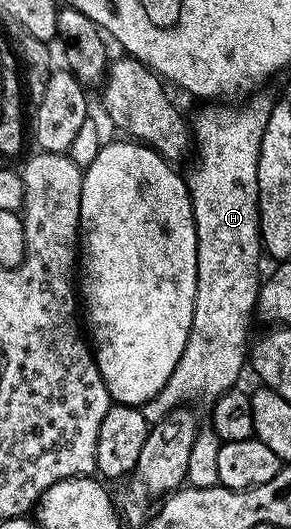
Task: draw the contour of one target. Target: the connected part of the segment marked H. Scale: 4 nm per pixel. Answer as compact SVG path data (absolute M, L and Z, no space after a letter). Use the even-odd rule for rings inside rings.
M259 92L251 96L247 105L229 109L226 103L210 103L207 109L192 117L192 141L196 146L198 162L194 170L185 174L186 188L190 191L190 202L196 223L196 299L192 327L184 355L176 363L176 371L168 375L168 383L145 405L141 406L144 419L155 423L178 406L192 401L213 402L215 397L228 392L239 384L238 376L248 365L248 342L250 337L250 316L253 318L258 303L258 292L262 290L264 272L258 264L264 258L262 224L258 221L258 164L260 143L268 127L268 119L274 110L275 98Z

